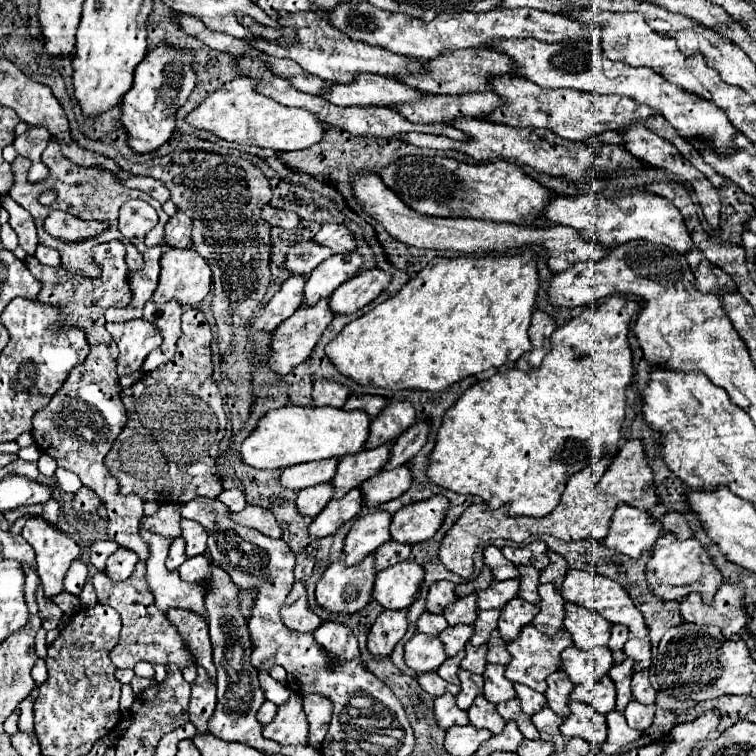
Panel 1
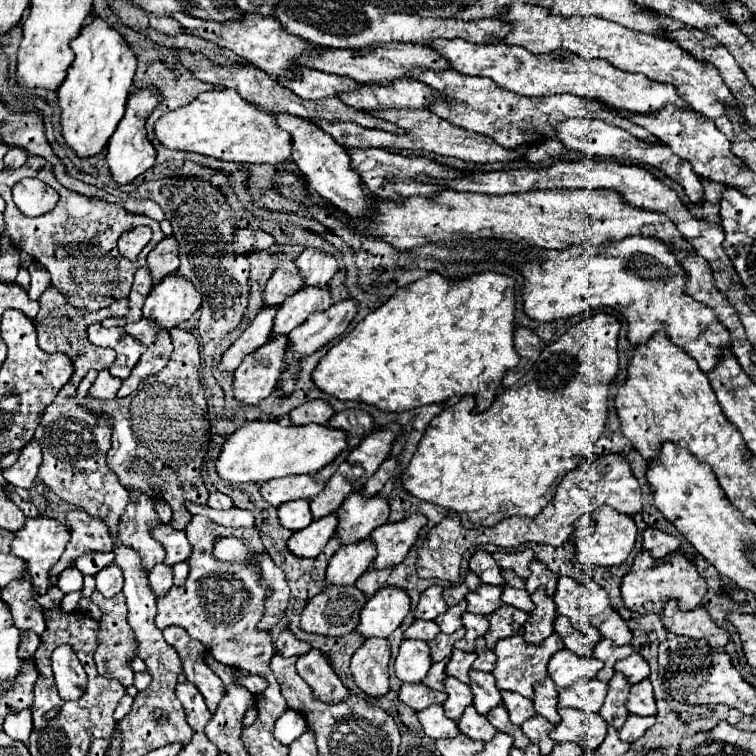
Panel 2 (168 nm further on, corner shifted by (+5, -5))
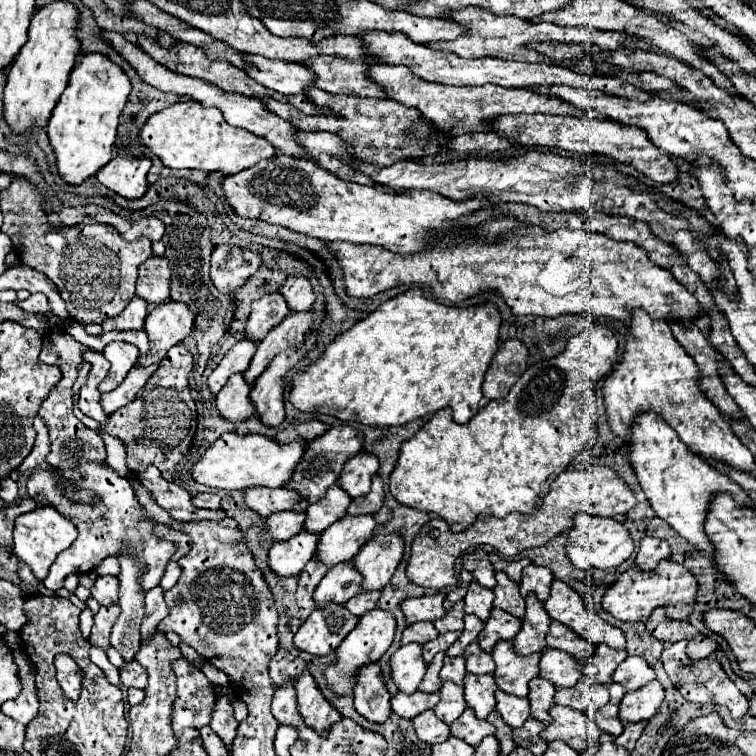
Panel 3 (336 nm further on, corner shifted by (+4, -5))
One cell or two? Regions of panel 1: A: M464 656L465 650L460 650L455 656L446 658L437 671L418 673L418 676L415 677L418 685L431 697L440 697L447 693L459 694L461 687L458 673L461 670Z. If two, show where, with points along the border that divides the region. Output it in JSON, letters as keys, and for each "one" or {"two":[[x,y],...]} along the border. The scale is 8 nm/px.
{"A":{"two":[[437,671],[448,682],[458,685]]}}

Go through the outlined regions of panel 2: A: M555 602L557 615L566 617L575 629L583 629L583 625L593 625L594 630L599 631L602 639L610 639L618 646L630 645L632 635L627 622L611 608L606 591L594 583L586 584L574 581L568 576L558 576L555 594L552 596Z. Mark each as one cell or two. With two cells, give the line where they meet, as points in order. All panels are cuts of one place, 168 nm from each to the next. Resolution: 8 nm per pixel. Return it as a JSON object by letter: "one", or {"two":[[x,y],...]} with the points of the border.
{"A":"one"}

